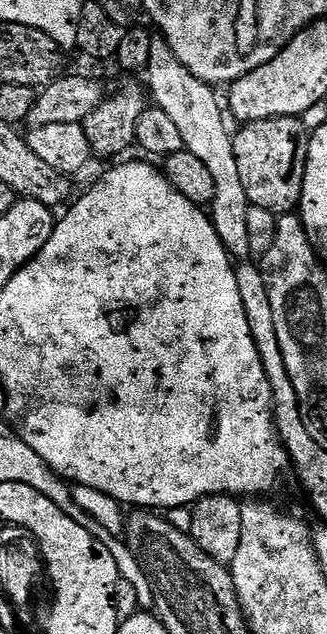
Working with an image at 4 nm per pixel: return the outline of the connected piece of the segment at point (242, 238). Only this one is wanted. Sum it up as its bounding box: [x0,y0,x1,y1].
[143,39,251,259]

